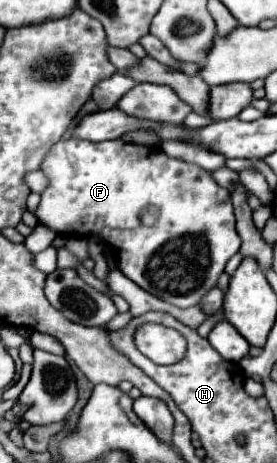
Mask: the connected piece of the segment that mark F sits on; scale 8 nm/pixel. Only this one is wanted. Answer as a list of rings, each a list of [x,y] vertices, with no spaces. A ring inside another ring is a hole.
[[[70,138],[50,148],[42,168],[50,186],[42,192],[42,200],[36,208],[38,222],[56,234],[102,236],[102,240],[114,248],[118,268],[140,288],[168,304],[178,308],[200,304],[216,286],[226,262],[240,250],[230,192],[218,186],[204,168],[168,158],[162,150],[126,144],[122,140],[88,142]]]

